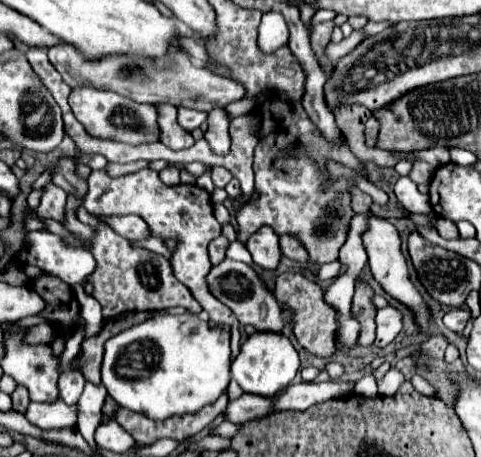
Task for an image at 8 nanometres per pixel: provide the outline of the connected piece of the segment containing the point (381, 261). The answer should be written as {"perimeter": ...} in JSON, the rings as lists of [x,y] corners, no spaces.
{"perimeter":[[[370,215],[368,231],[366,233],[362,231],[362,243],[366,247],[368,265],[370,265],[370,271],[372,271],[374,279],[384,287],[386,293],[390,293],[394,299],[402,301],[404,305],[408,305],[416,313],[416,321],[420,325],[420,331],[426,331],[428,329],[430,311],[428,311],[426,303],[422,301],[420,293],[416,291],[416,287],[408,279],[408,267],[406,267],[406,259],[402,257],[402,251],[400,251],[400,237],[398,237],[396,227],[390,221],[386,221],[386,219],[378,217],[378,215]]]}

